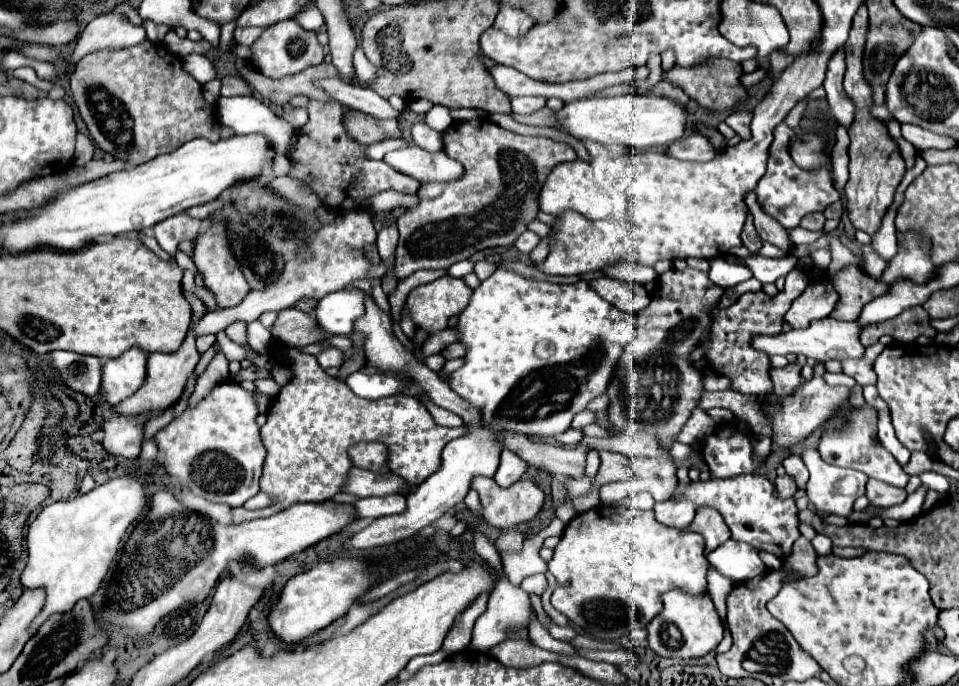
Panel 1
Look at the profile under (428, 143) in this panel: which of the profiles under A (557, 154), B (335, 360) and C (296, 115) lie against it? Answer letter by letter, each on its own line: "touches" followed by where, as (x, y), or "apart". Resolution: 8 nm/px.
A: touches (442, 141)
B: apart
C: apart

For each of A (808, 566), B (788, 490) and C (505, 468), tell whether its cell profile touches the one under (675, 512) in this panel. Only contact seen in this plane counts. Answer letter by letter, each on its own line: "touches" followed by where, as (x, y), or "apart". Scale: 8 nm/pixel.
A: touches (794, 542)
B: touches (777, 493)
C: apart

